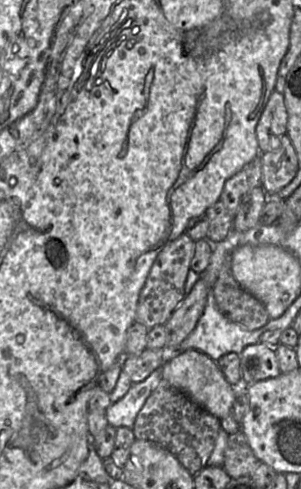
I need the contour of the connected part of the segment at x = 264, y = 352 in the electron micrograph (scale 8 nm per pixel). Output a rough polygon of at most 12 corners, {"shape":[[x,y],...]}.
{"shape":[[258,342],[239,354],[248,384],[281,373],[274,347]]}

